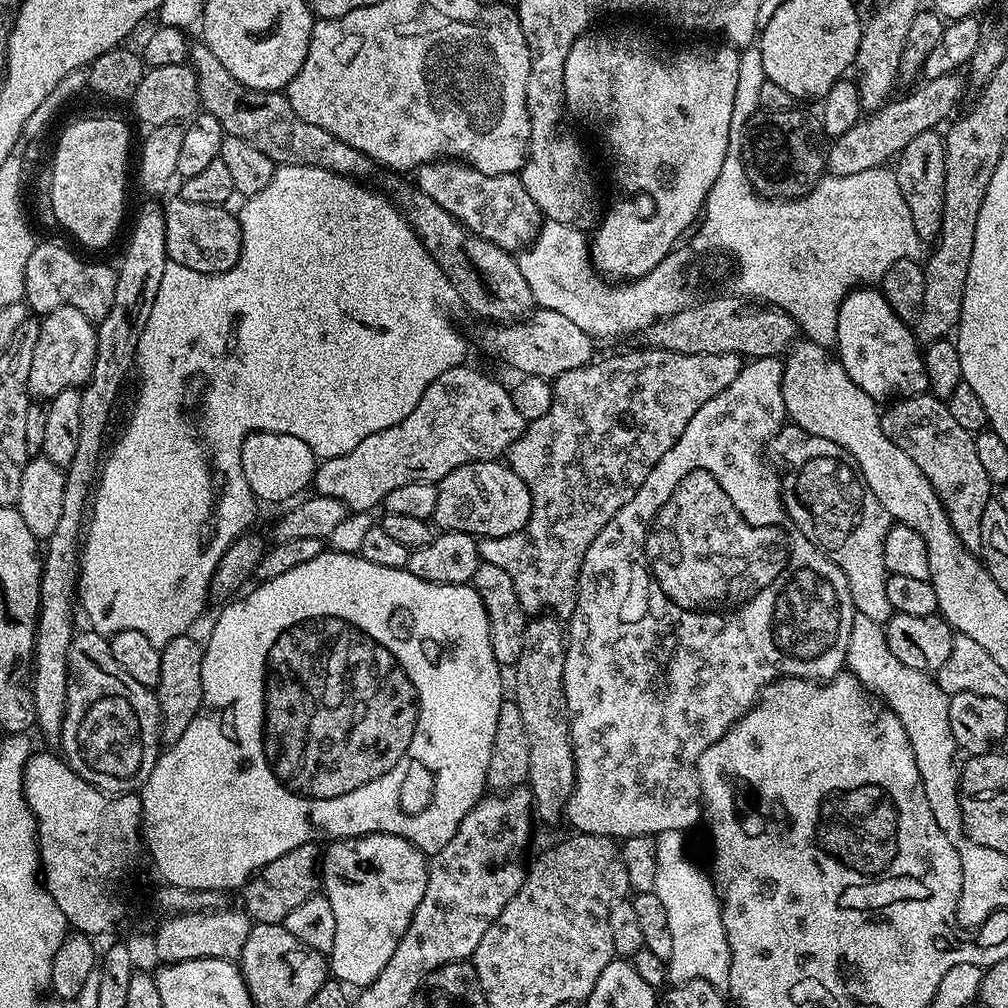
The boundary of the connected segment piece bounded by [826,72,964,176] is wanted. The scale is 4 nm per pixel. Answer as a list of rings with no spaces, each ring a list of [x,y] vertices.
[[[951,72],[942,78],[924,80],[921,88],[913,90],[909,96],[901,100],[892,98],[884,107],[865,115],[846,134],[835,137],[826,148],[826,168],[831,175],[859,174],[861,170],[870,170],[887,165],[910,142],[910,138],[918,138],[918,134],[939,129],[940,123],[955,110],[964,96],[963,75]]]

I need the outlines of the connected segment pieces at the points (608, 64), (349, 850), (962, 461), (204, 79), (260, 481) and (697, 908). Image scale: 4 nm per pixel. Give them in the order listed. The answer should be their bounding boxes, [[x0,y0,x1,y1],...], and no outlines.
[[564,30,741,282],[322,832,429,989],[880,394,990,549],[190,42,378,182],[242,432,318,501],[656,832,730,989]]

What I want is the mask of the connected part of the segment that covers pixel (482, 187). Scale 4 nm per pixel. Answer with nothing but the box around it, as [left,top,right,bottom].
[414,160,542,254]

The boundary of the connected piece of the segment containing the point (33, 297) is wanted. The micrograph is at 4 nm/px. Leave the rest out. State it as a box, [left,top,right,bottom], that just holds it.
[24,243,116,322]

